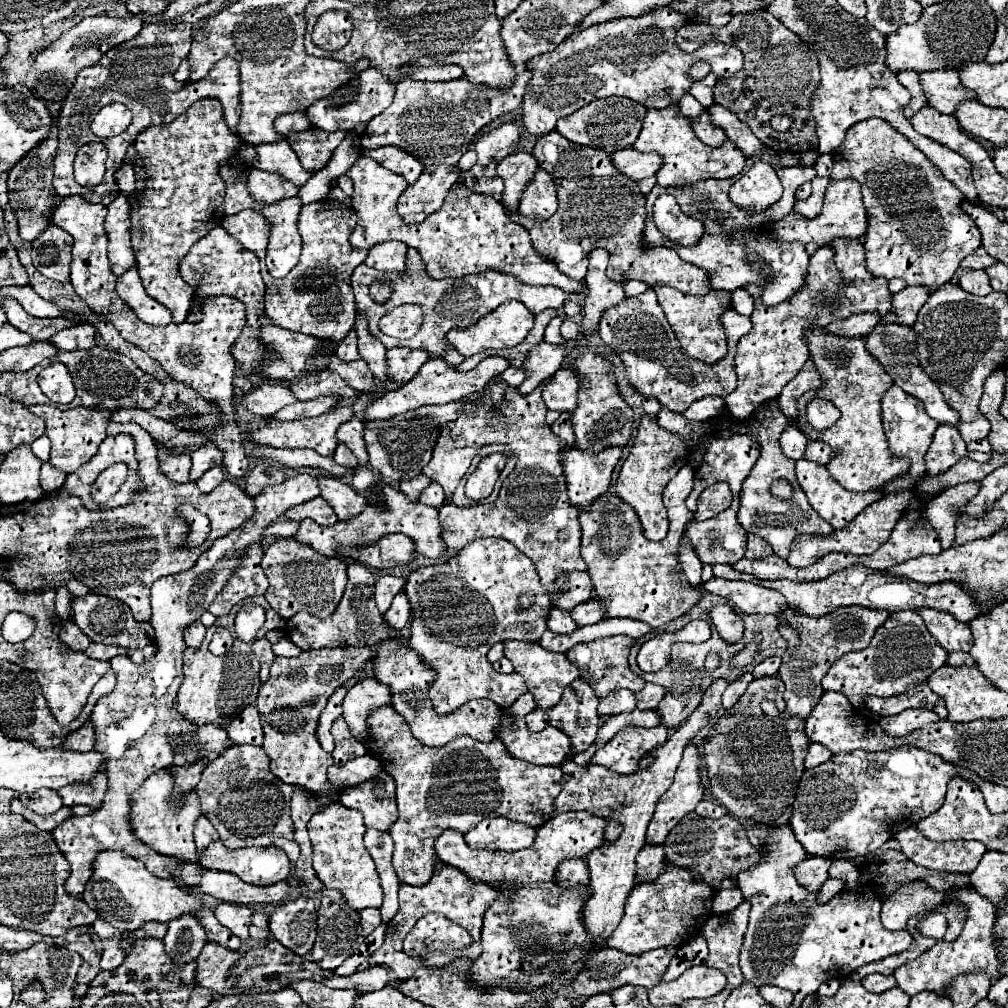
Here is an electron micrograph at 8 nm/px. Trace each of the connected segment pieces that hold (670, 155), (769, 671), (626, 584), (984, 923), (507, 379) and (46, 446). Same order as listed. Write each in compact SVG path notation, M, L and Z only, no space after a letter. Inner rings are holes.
M670 105L664 109L648 109L634 147L638 151L658 151L658 155L662 155L664 165L656 175L658 185L662 187L682 187L700 179L728 179L738 175L746 165L746 157L732 141L726 141L718 149L702 145L700 139L694 135L690 121L680 113L678 105Z
M768 657L768 659L764 659L760 665L754 667L752 675L754 675L756 679L760 679L760 677L772 677L772 675L778 673L778 669L780 669L780 657Z
M670 479L666 489L664 489L664 505L670 519L670 529L666 539L662 541L650 541L642 535L640 531L640 523L638 517L634 515L634 511L622 503L620 497L616 497L614 493L606 493L602 499L598 499L598 503L592 505L590 511L580 511L580 525L582 525L582 557L588 563L588 575L594 583L594 591L598 595L598 599L604 601L606 607L606 615L608 617L628 617L628 619L638 619L644 621L652 627L660 627L672 619L682 617L684 613L688 613L696 603L698 603L698 591L688 583L688 579L684 577L684 571L680 569L678 563L678 547L680 547L680 539L684 533L684 527L688 523L688 515L692 517L692 513L686 509L686 497L690 495L694 485L682 485L682 479ZM682 519L682 527L672 529L674 523L680 523Z
M972 887L964 889L964 891L956 891L960 903L968 905L968 919L964 925L962 935L952 941L952 943L938 943L932 949L928 949L926 953L922 953L918 959L898 967L894 971L894 977L898 981L898 987L908 993L908 995L916 995L922 991L934 991L934 993L942 993L944 985L962 973L970 973L976 969L986 971L992 981L996 981L998 975L998 967L1000 961L996 957L996 945L994 945L994 935L992 935L992 925L996 921L996 907L992 907L992 903L984 897L980 897Z
M508 367L502 375L498 375L498 379L496 379L496 381L498 381L498 383L506 383L506 385L516 387L516 385L520 385L520 383L524 381L524 371L522 371L522 369Z
M42 435L40 439L36 439L36 441L32 443L32 451L34 451L34 455L36 455L42 463L46 463L48 457L50 457L50 439L48 439L46 435Z

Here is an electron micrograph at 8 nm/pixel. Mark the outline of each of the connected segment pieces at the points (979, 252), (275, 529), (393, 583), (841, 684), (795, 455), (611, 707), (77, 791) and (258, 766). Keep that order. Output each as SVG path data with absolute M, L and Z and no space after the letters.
M980 247L980 249L976 249L972 255L968 255L966 259L962 259L960 267L962 267L962 269L986 269L986 267L990 267L990 265L994 265L994 263L996 263L996 259L990 257L984 247Z
M284 519L284 521L272 523L272 525L264 531L262 537L278 537L278 539L280 539L280 537L292 537L294 529L298 529L298 523L290 523L288 519Z
M382 575L376 579L376 605L380 613L386 613L392 605L392 599L404 589L404 579L394 575Z
M896 611L894 615L888 615L884 625L878 627L864 651L846 653L832 663L830 671L822 679L822 687L824 691L844 693L854 707L864 709L866 697L900 695L924 683L936 669L946 665L946 659L946 651L934 643L934 637L928 633L922 617L916 611Z
M788 425L780 437L780 445L782 445L784 455L790 459L796 459L796 461L802 459L806 443L808 443L806 435L800 429L796 429L796 425Z
M618 689L618 691L612 691L610 695L600 699L598 715L610 717L610 715L618 715L618 713L624 713L624 711L634 711L634 709L636 709L634 693L626 691L626 689Z
M106 773L96 775L94 783L74 783L70 787L64 787L58 791L58 795L62 797L64 805L88 805L92 809L100 809L102 807L102 799L106 793Z
M232 745L216 761L212 761L198 783L200 811L212 821L220 833L220 841L230 849L272 845L272 837L294 835L290 819L290 797L294 785L276 779L268 769L268 755L256 745Z

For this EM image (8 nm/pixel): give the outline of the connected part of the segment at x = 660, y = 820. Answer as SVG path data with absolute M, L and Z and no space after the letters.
M688 743L686 749L684 749L684 755L682 755L682 761L676 769L676 777L674 777L674 783L672 787L660 797L658 805L656 805L656 811L654 811L654 817L648 825L648 833L646 833L646 841L648 843L664 843L666 835L676 827L676 823L690 811L694 811L694 807L698 805L698 801L704 799L704 787L700 783L700 755L698 755L698 747L696 743Z

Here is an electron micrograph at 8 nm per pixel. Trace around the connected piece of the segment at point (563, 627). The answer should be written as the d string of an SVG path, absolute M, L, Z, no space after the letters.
M552 607L550 619L548 619L548 629L562 635L562 633L572 633L572 631L576 631L578 625L572 621L572 617L570 617L568 611L562 611L562 609Z

